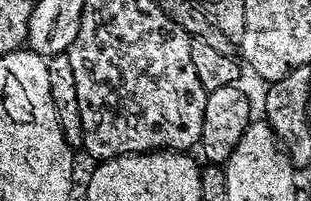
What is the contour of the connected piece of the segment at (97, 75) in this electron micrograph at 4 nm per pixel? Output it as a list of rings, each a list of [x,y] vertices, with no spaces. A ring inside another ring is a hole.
[[[163,20],[159,26],[152,26],[152,46],[142,46],[142,42],[130,42],[130,54],[114,51],[112,44],[118,44],[118,48],[124,48],[124,42],[112,42],[112,38],[80,38],[73,40],[68,47],[69,64],[73,67],[74,83],[80,84],[77,88],[79,118],[82,120],[83,138],[81,147],[84,148],[110,148],[120,150],[129,147],[130,150],[149,151],[149,150],[175,150],[183,139],[191,139],[194,134],[194,124],[202,121],[202,105],[207,102],[208,90],[204,88],[198,68],[194,62],[196,60],[194,53],[190,50],[191,37],[181,28]]]

